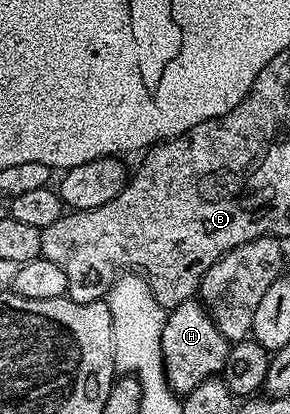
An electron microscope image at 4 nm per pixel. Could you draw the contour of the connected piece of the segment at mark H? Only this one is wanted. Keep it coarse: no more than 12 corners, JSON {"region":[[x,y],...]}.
{"region":[[195,297],[171,307],[162,350],[185,396],[230,349]]}

